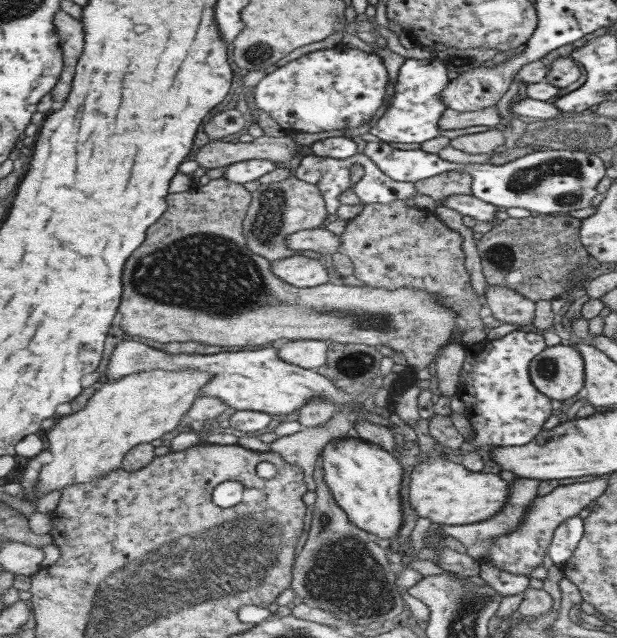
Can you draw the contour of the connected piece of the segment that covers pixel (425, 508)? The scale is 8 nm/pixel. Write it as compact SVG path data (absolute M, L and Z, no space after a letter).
M421 456L422 460L409 473L409 491L407 501L417 517L427 517L429 521L440 525L469 525L490 518L502 508L508 496L510 481L506 475L492 475L491 473L473 473L467 471L461 464L446 459Z

